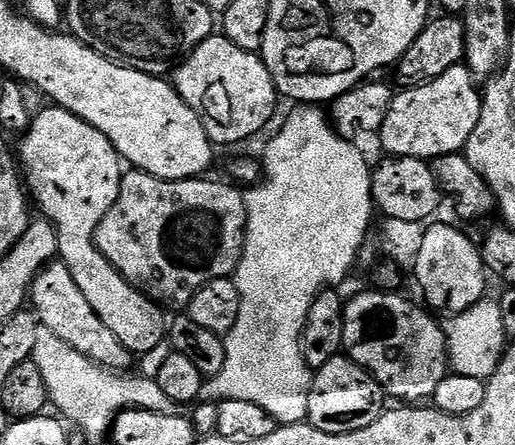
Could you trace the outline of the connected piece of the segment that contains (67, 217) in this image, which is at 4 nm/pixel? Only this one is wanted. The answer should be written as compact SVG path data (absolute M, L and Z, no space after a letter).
M51 104L39 115L32 117L31 127L22 135L20 142L23 143L20 144L19 150L17 146L17 158L25 171L26 189L34 205L36 202L43 209L42 217L54 224L59 237L58 257L73 276L73 280L77 280L77 288L81 288L85 300L89 300L89 308L93 308L93 312L101 316L101 324L105 324L105 328L109 328L109 332L113 332L113 336L117 336L117 340L121 340L121 344L131 351L132 355L147 354L150 350L157 349L162 342L164 345L164 311L151 299L146 298L140 290L134 290L119 275L117 268L113 268L113 264L105 260L95 243L95 233L101 220L105 220L109 208L113 208L113 204L119 198L119 191L123 188L125 166L111 141L97 127L81 120L71 110L62 110L60 106Z

